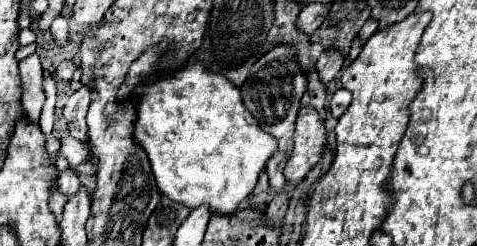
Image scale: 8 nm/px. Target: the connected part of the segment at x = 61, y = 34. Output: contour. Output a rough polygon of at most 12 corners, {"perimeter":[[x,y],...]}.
{"perimeter":[[58,16],[50,26],[58,46],[68,44],[68,20]]}

